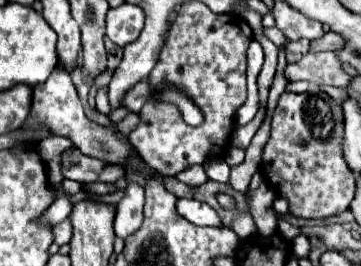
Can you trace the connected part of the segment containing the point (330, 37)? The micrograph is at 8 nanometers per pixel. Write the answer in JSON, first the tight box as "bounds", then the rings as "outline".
{"bounds":[310,31,344,51],"outline":[[[328,31],[326,35],[322,35],[320,39],[314,39],[310,41],[310,51],[334,51],[334,49],[340,49],[344,43],[340,39],[340,35]]]}

